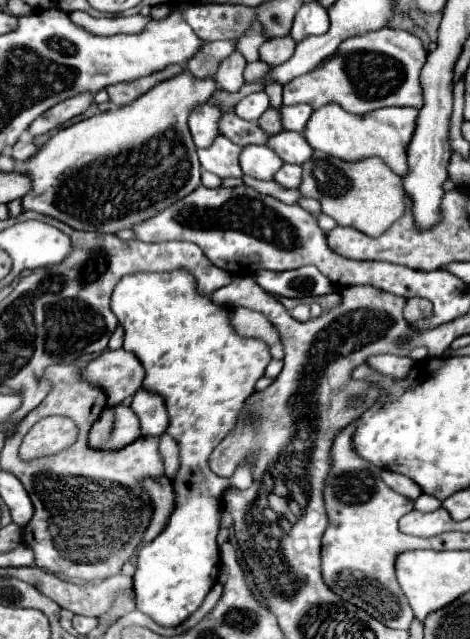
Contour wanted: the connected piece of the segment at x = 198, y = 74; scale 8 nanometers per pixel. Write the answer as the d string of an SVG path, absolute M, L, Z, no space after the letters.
M210 42L204 44L188 62L186 62L186 70L194 76L194 78L214 78L218 64L234 52L234 44L230 42Z

